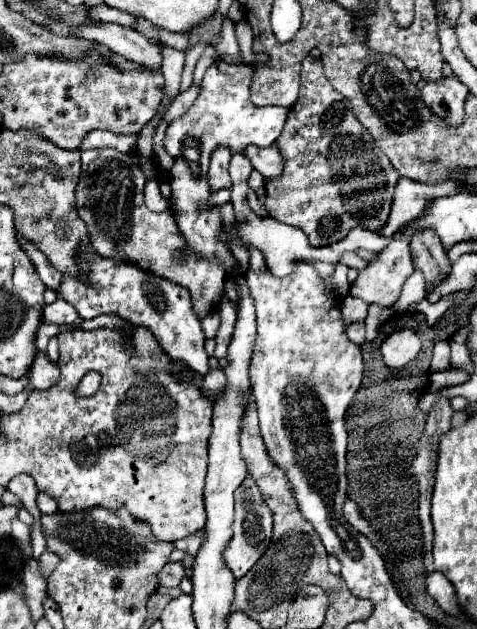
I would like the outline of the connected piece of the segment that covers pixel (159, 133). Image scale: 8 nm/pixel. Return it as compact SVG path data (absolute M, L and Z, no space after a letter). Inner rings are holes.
M162 121L154 135L154 157L162 169L170 169L174 165L174 159L172 159L172 155L168 155L164 151L164 131L166 131L166 123Z

